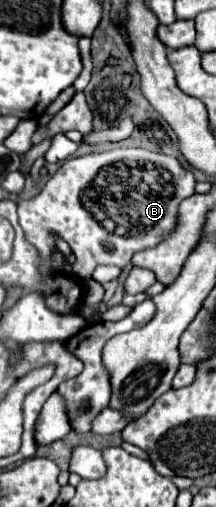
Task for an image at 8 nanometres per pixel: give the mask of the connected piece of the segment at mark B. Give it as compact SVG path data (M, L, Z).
M112 149L106 153L82 155L62 163L62 167L46 181L46 185L34 199L18 201L20 227L24 229L26 241L38 249L38 267L42 269L42 275L54 273L52 261L46 261L46 235L58 235L70 245L76 257L76 275L80 279L90 279L94 267L116 265L122 269L130 263L136 251L162 243L176 229L178 205L182 199L194 195L194 187L194 173L170 155L154 153L148 149Z

